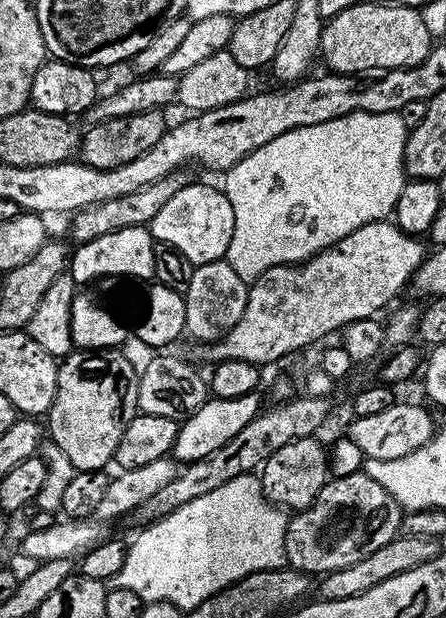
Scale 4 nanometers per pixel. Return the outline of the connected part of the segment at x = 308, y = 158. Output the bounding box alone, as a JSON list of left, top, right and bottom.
[223,112,407,280]

